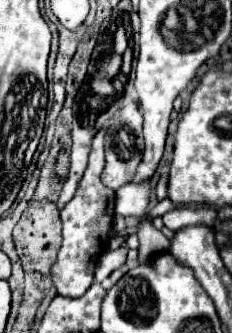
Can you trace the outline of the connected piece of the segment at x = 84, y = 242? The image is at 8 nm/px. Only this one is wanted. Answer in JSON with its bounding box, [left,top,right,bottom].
[52,127,114,297]

